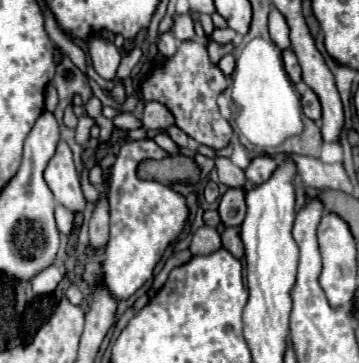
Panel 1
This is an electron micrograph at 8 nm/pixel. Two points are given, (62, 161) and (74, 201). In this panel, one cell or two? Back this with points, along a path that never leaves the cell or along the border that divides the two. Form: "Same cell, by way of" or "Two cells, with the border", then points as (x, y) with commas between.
Same cell, by way of (67, 192)

